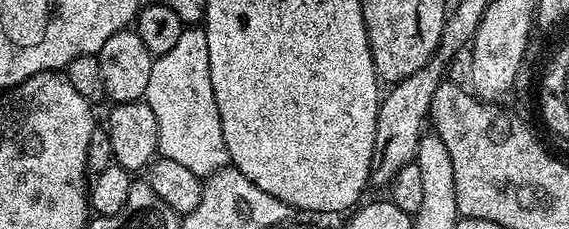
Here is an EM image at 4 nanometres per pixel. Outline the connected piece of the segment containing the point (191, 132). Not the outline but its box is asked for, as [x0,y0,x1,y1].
[144,27,230,178]

